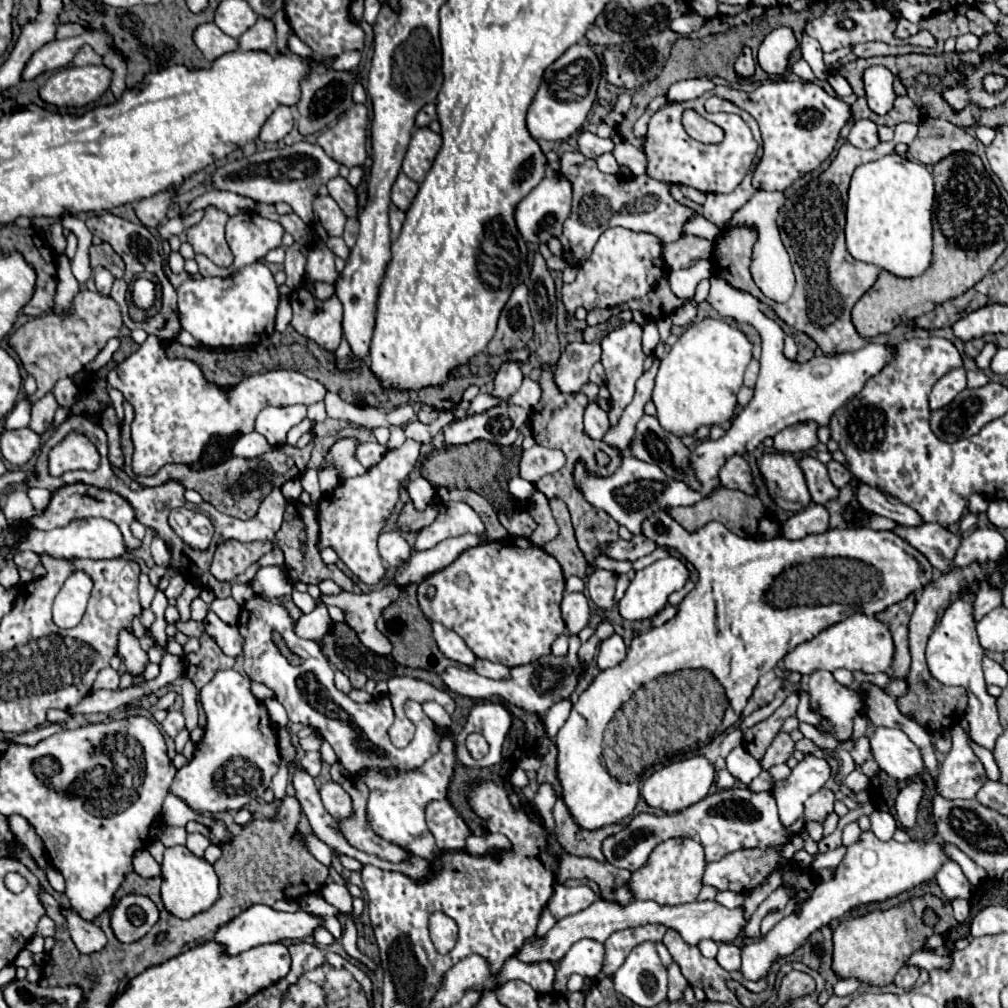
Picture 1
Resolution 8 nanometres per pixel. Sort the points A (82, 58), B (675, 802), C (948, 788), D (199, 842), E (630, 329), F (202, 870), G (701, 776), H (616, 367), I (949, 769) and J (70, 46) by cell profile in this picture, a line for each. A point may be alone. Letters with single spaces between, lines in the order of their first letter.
A
B G
C I
D
E H
F
J

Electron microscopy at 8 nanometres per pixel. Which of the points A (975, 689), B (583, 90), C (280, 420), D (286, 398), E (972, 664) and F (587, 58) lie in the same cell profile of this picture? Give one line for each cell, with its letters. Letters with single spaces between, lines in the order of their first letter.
A E
B F
C
D

